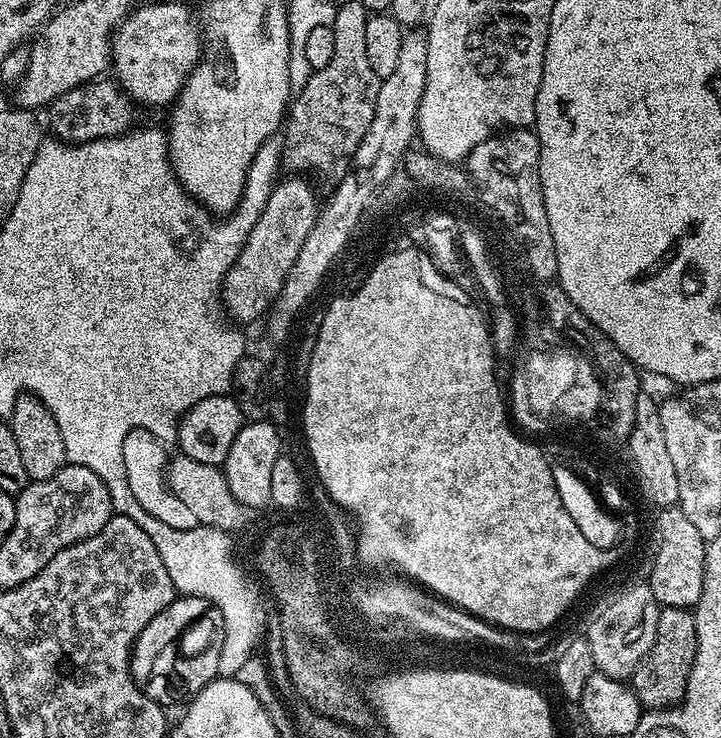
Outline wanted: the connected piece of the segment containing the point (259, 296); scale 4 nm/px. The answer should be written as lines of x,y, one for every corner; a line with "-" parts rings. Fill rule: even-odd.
281,179
273,187
268,204
246,238
242,254
238,254
234,266
224,275
222,307
237,325
252,324
271,309
286,282
290,266
294,266
294,258
298,258
298,250
302,250
310,230
314,230
318,215
315,190
304,181
307,179
288,179
292,180

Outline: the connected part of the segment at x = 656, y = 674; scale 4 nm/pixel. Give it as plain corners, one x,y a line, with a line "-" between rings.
661,607
654,646
630,677
630,687
645,709
671,708
684,697
688,675
696,657
696,627
686,608

